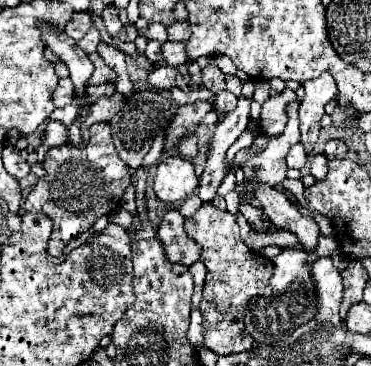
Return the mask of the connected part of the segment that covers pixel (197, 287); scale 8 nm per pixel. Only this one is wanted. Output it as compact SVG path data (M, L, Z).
M196 261L190 265L190 273L194 277L194 295L192 295L192 307L200 305L202 299L202 285L204 285L204 275L206 275L206 267L202 261Z

